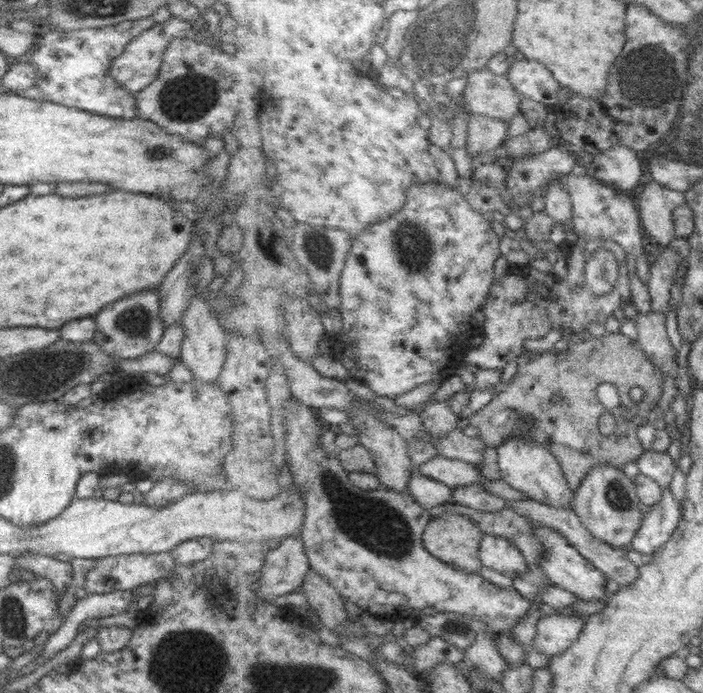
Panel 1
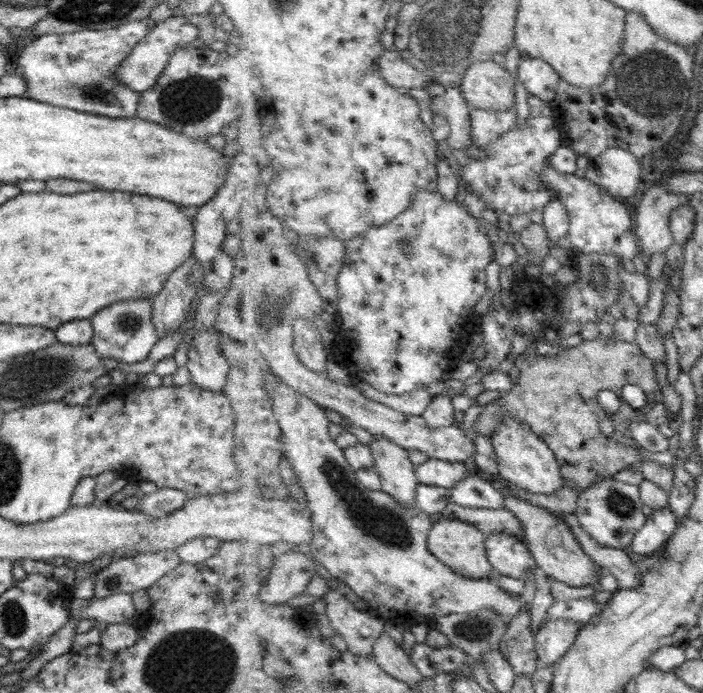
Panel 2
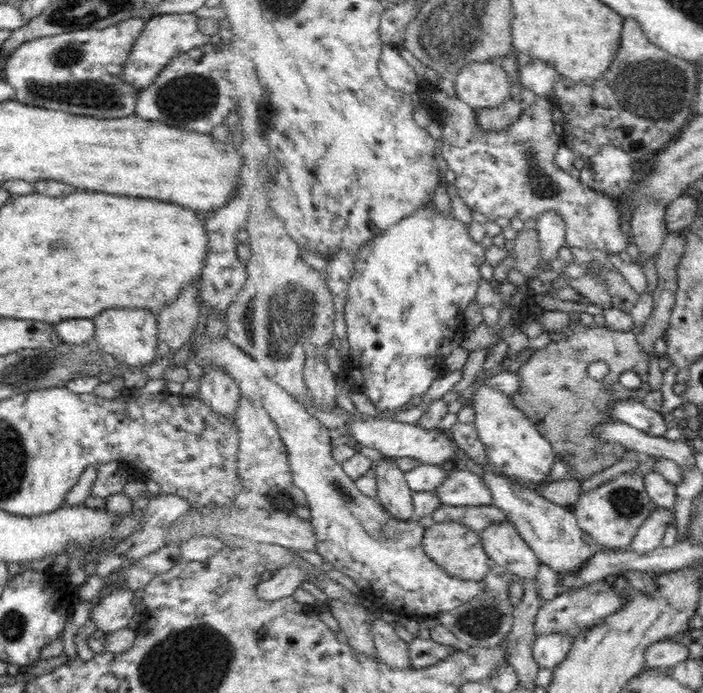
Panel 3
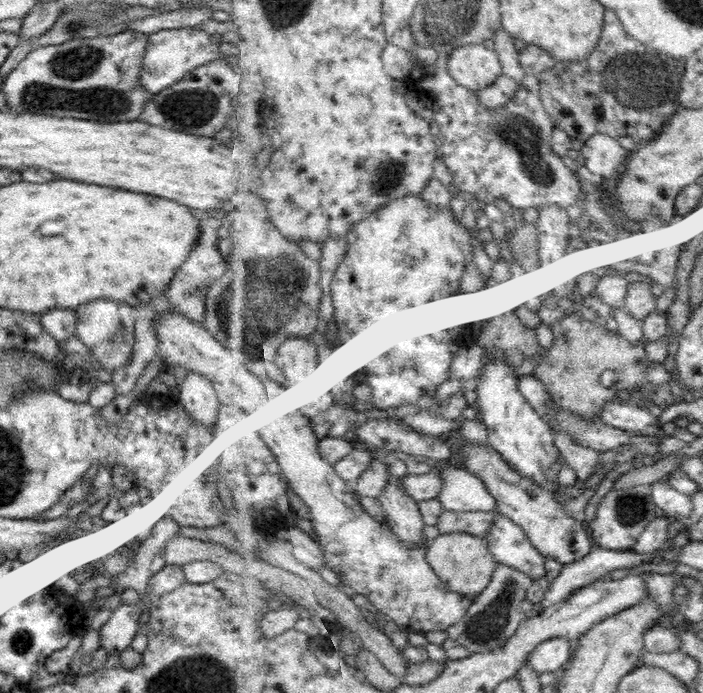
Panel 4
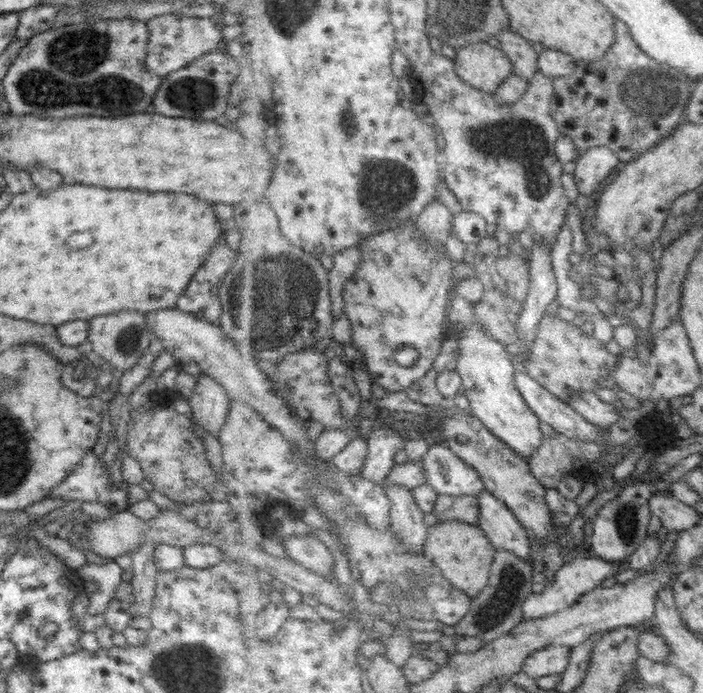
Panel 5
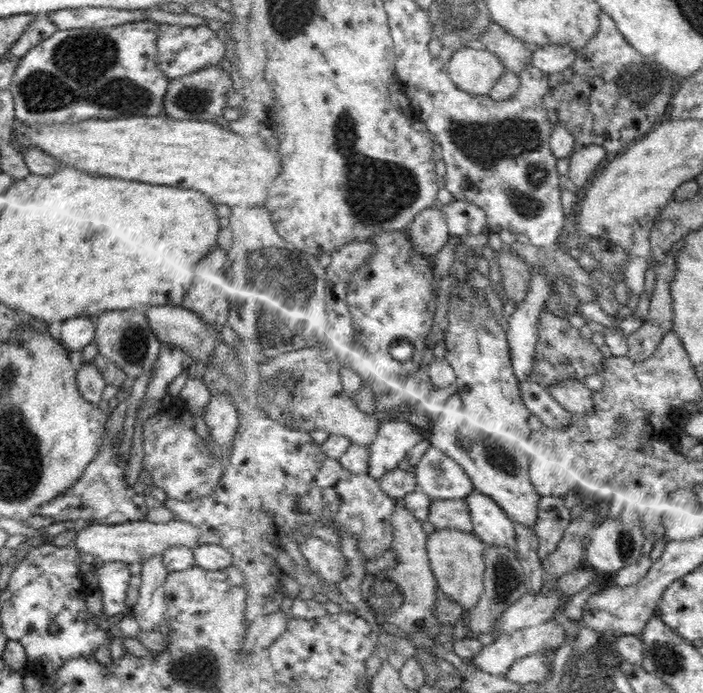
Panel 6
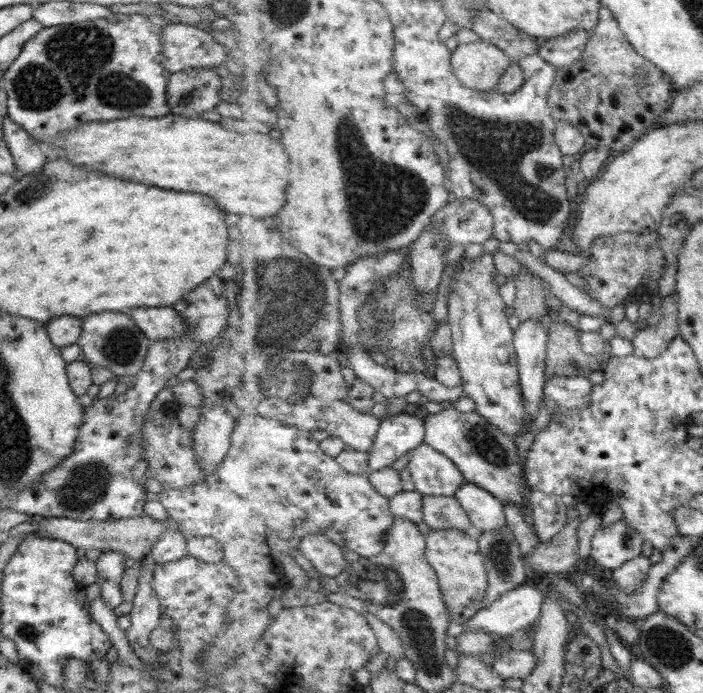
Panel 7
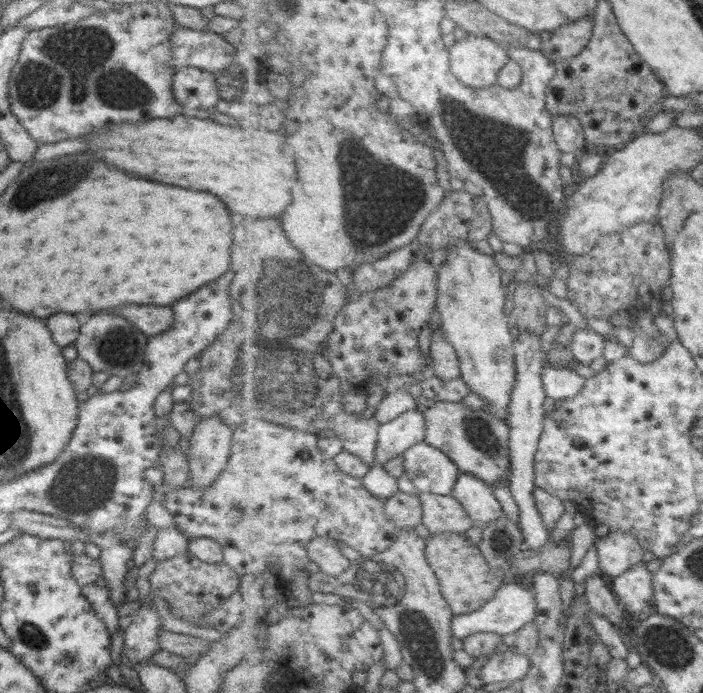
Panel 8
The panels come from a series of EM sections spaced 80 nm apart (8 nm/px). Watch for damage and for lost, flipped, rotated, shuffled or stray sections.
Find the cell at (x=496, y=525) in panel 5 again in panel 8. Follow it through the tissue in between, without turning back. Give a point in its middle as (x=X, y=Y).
(x=479, y=498)

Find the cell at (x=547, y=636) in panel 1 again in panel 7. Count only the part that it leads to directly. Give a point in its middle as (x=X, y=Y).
(x=516, y=664)

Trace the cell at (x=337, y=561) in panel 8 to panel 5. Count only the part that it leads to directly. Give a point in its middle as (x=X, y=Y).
(x=304, y=550)

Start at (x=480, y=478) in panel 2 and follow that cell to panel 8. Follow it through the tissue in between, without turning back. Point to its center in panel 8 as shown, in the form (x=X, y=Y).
(x=431, y=470)

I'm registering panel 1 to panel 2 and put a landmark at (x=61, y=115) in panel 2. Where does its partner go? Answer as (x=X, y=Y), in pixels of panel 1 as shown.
(x=62, y=114)

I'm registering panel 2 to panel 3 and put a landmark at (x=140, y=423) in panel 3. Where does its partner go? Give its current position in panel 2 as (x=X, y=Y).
(x=135, y=424)

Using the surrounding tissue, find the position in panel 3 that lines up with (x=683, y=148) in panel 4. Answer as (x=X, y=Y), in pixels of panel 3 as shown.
(x=686, y=155)

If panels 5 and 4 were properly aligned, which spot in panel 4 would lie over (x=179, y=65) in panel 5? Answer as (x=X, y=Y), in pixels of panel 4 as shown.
(x=177, y=78)

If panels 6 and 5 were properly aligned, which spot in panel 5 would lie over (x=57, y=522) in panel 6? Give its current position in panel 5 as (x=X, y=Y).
(x=48, y=510)

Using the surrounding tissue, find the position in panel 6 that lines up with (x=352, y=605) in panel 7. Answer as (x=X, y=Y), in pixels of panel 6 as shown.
(x=359, y=614)

